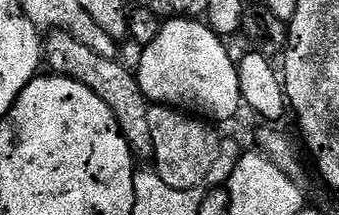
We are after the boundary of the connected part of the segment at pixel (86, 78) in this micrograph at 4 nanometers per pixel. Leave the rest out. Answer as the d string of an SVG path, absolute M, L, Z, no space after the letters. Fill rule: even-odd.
M57 31L49 39L52 40L49 43L47 40L42 47L47 70L53 75L78 81L86 85L86 89L94 89L94 93L98 93L98 97L102 97L102 101L110 105L122 133L128 138L133 156L137 160L151 160L154 153L154 137L150 137L150 117L148 116L150 104L148 98L142 93L140 82L137 81L135 74L131 70L127 71L116 59L98 57L98 53L90 49L90 45L82 45L82 41L78 41L78 37L70 33Z

